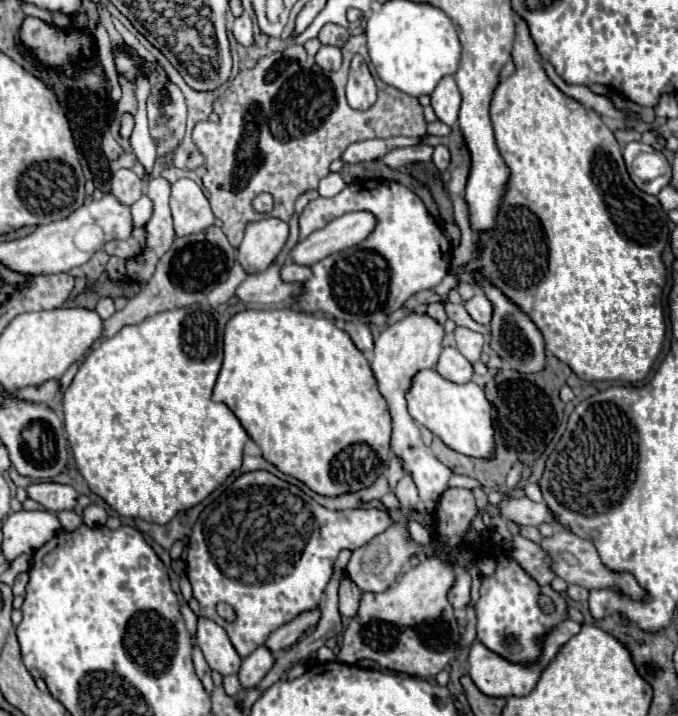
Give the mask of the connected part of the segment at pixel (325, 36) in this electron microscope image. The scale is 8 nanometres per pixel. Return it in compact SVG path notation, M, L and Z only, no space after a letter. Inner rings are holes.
M334 23L324 25L324 27L320 29L320 35L318 35L318 39L320 39L322 45L336 45L336 47L342 47L342 45L348 41L348 37L350 37L348 29L338 27L338 25L334 25Z

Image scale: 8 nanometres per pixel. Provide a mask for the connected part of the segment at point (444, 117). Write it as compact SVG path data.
M446 75L436 85L436 89L430 97L432 97L432 107L438 115L438 119L444 121L446 125L454 125L458 121L458 111L460 111L460 103L462 103L462 97L460 97L454 77Z

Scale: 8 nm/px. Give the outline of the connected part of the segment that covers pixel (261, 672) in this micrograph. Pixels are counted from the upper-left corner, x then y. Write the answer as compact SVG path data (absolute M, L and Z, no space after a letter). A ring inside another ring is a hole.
M258 647L254 653L242 659L242 667L238 673L242 689L250 689L262 681L262 677L270 671L274 665L274 657L266 647Z

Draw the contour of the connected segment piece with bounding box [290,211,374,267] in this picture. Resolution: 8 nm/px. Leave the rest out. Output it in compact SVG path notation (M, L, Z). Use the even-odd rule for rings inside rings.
M366 211L346 213L334 221L330 221L324 229L314 231L308 239L294 245L290 251L290 259L298 265L312 265L336 251L348 249L374 229L374 217Z

